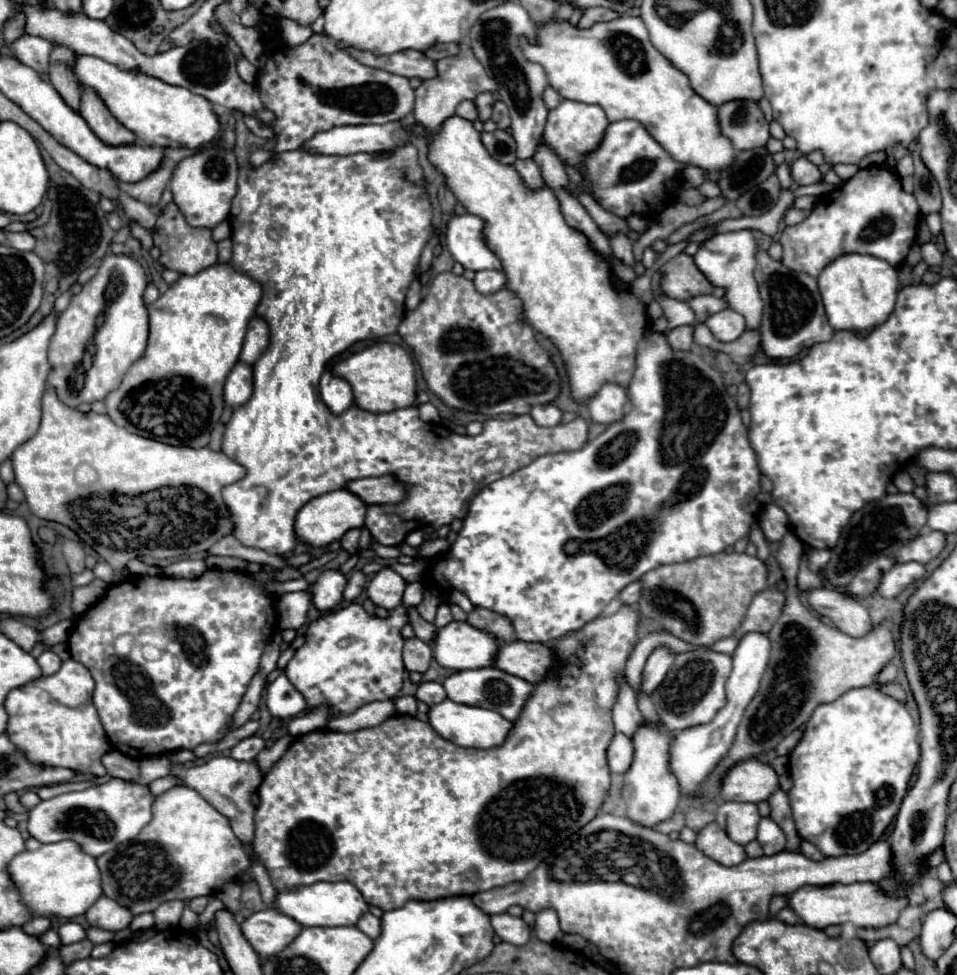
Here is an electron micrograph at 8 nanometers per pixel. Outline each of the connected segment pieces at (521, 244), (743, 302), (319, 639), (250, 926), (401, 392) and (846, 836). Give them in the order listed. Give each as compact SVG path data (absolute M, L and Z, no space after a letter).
M457 114L447 118L439 132L429 132L419 124L415 124L411 132L427 138L429 162L445 176L449 190L463 204L465 212L483 218L485 242L501 260L501 270L507 278L505 288L523 302L523 322L547 336L561 354L569 374L571 400L589 402L591 394L595 394L603 382L619 382L619 386L627 388L631 382L631 370L635 370L635 346L639 344L639 338L643 338L643 330L651 326L647 306L631 290L619 294L619 290L611 286L611 266L587 246L587 238L583 238L579 230L567 226L555 192L547 186L527 190L527 184L519 178L519 172L513 166L503 166L487 154L481 142L481 132L473 128L473 122L467 122Z
M737 230L727 234L715 234L701 242L699 250L695 252L693 260L697 268L703 272L703 276L717 288L725 290L725 300L731 310L743 314L747 322L747 330L759 332L759 318L763 316L763 300L759 298L759 288L755 282L755 252L757 242L751 234L751 230Z
M407 584L403 602L395 610L391 610L389 618L369 616L361 604L349 604L345 608L327 612L319 620L311 622L307 628L305 644L297 650L297 654L291 658L291 662L285 668L287 678L307 698L309 708L315 708L319 704L329 704L335 714L349 714L363 704L395 698L395 694L401 690L401 682L405 674L405 666L401 660L405 640L401 636L401 628L407 624L407 608L417 606L421 600L423 600L423 586Z
M275 908L255 912L241 924L241 932L247 942L265 958L279 954L279 950L295 940L299 930L301 926L293 918L279 914Z
M379 342L373 344L371 348L365 348L357 354L351 354L349 358L337 362L331 372L337 378L343 378L351 384L355 404L361 410L367 412L391 412L397 408L407 408L415 404L415 366L411 356L399 346L399 344L389 344L389 342Z
M875 686L849 690L835 702L819 706L807 722L801 742L789 754L789 774L793 778L789 800L791 810L795 808L795 826L799 836L815 844L825 856L861 854L877 842L893 822L917 766L917 734L917 724L907 708L895 698L879 692Z

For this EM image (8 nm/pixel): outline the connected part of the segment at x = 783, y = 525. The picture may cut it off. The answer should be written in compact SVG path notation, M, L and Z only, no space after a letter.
M773 502L767 504L765 510L761 512L759 524L761 524L761 530L769 542L777 542L789 532L789 522L787 522L785 510Z

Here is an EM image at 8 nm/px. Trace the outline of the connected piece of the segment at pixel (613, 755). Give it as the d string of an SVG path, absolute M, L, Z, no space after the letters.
M615 734L609 750L607 750L607 760L609 760L609 768L611 772L619 772L625 774L633 762L633 740L627 738L625 734Z

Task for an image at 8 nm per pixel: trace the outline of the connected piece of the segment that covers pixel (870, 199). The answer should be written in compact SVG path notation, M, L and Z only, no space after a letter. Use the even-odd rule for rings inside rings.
M883 166L863 168L839 190L819 198L813 212L801 224L783 230L779 240L783 246L781 262L789 270L803 270L813 278L817 278L819 270L839 254L871 254L891 266L899 266L913 246L917 224L919 206L911 194L903 192L899 176ZM797 242L807 246L807 254L799 256L793 250Z

